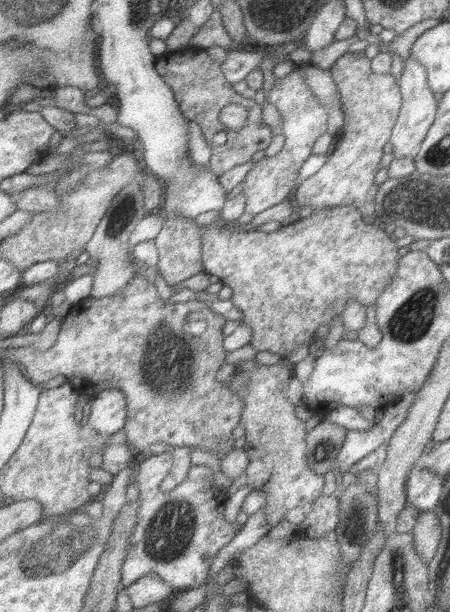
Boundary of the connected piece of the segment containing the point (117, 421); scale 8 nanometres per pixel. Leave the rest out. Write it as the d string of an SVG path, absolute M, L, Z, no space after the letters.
M120 388L104 390L90 404L92 412L88 424L102 434L104 442L108 442L112 436L116 436L120 430L126 428L130 416L130 406L128 406L130 402L124 390Z

